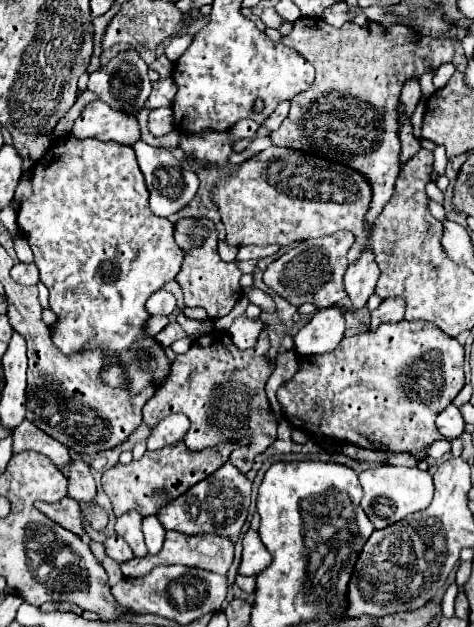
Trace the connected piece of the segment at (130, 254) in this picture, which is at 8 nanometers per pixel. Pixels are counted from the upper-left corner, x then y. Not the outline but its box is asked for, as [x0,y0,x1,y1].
[16,138,184,396]

